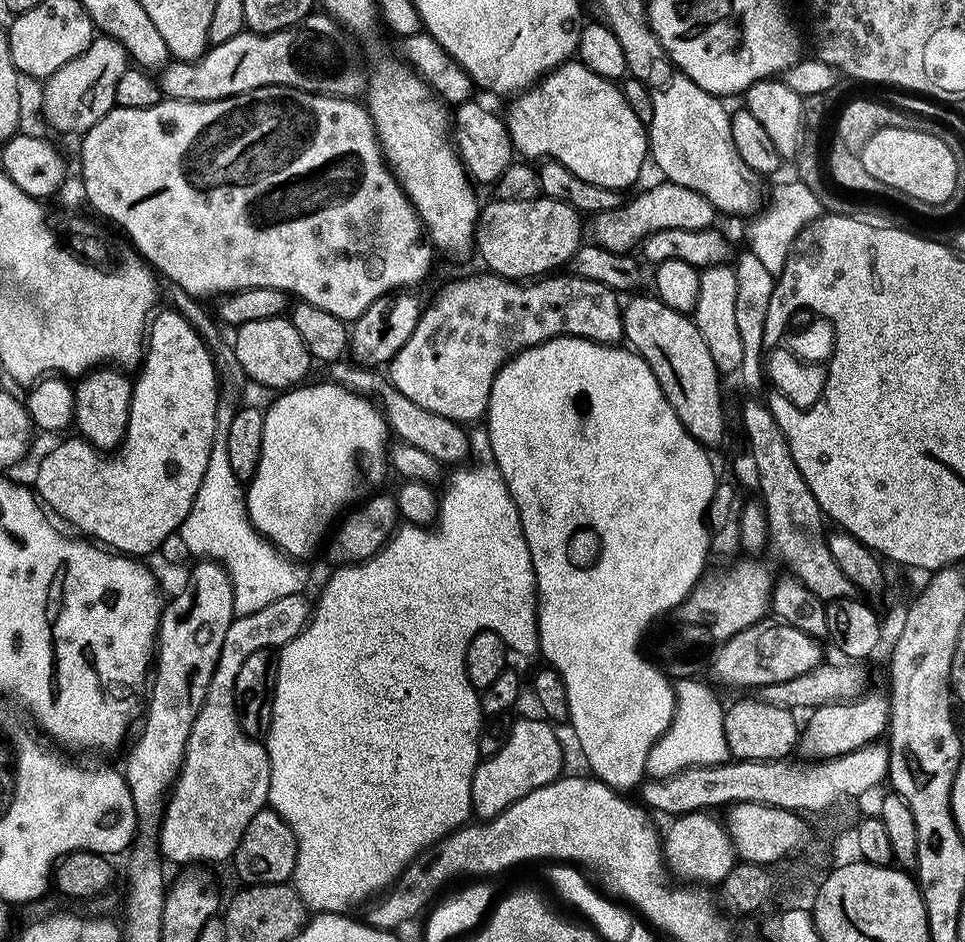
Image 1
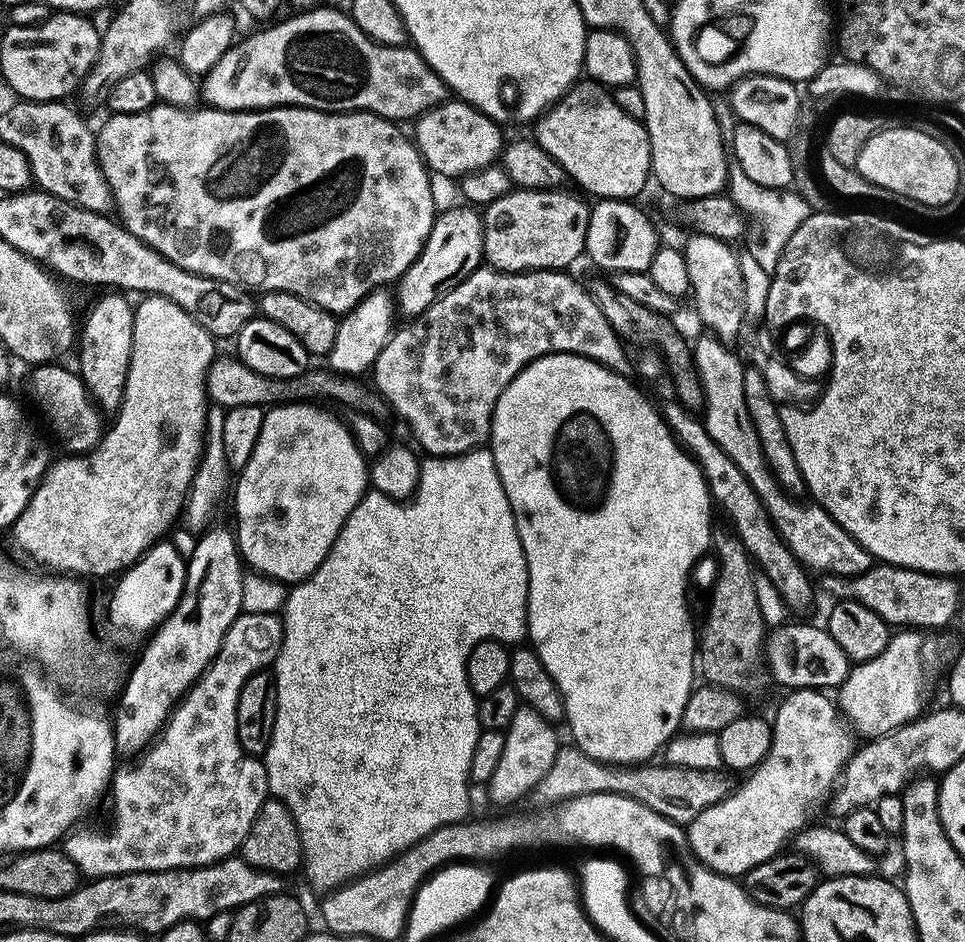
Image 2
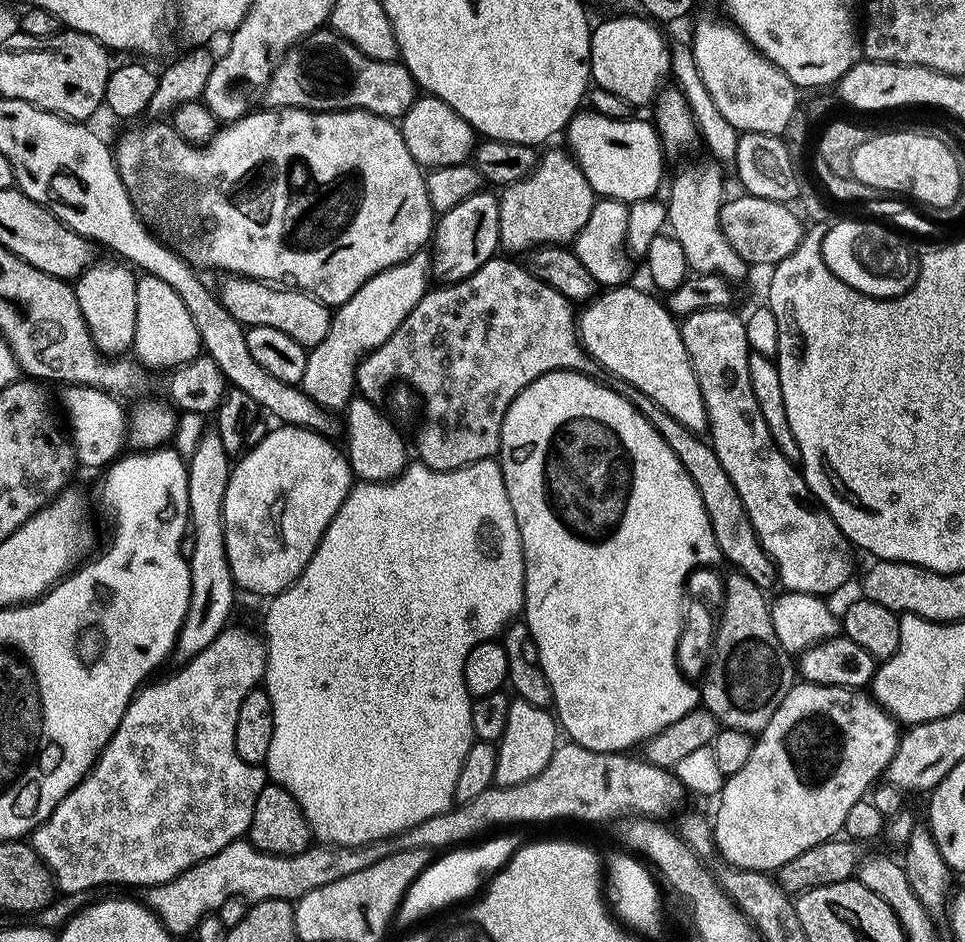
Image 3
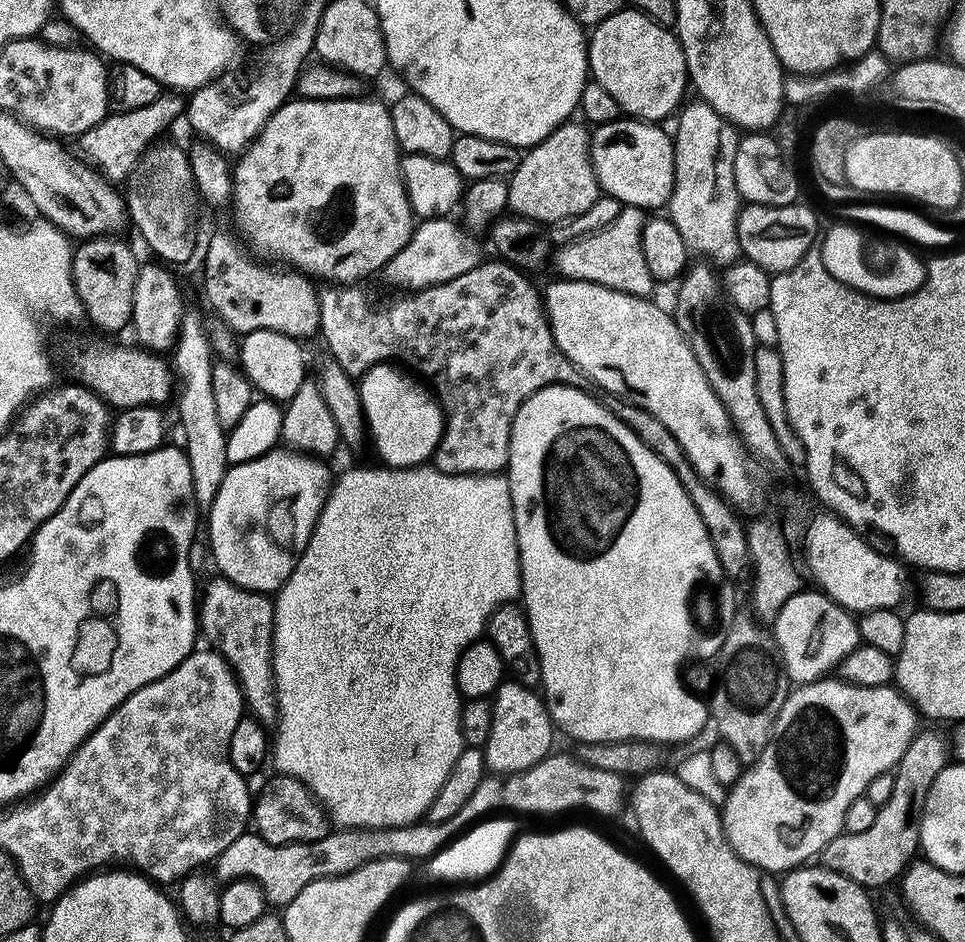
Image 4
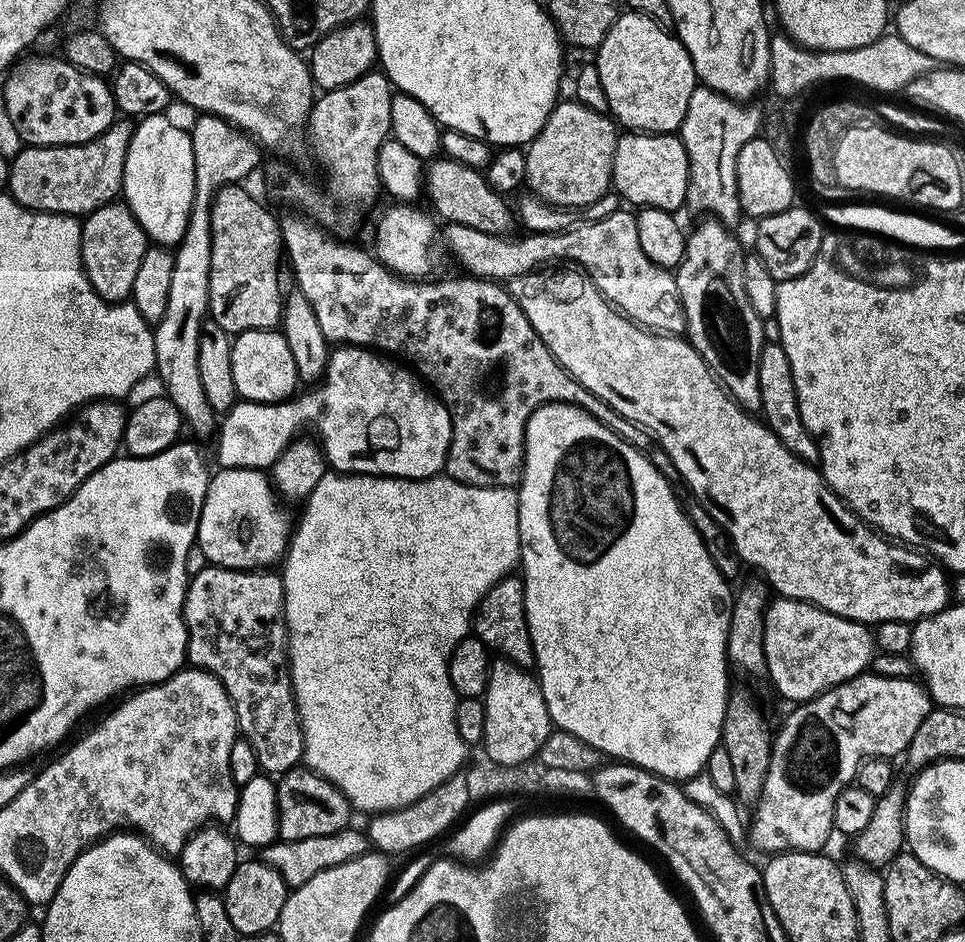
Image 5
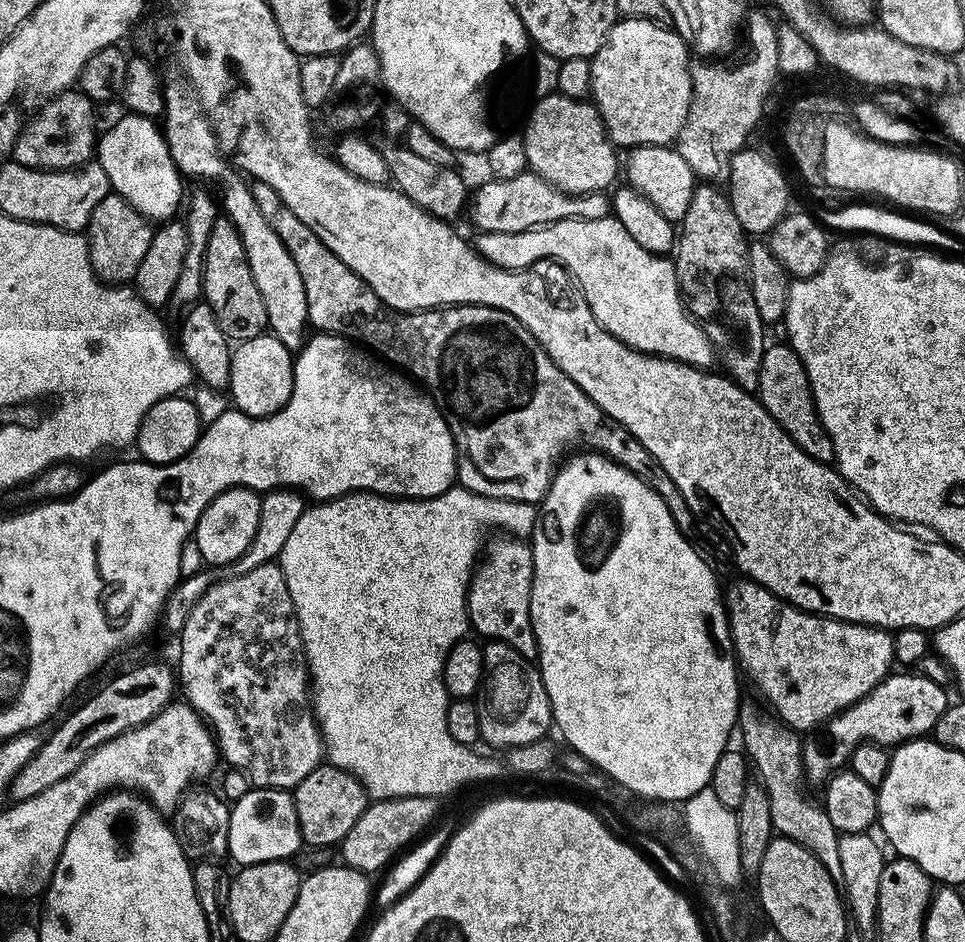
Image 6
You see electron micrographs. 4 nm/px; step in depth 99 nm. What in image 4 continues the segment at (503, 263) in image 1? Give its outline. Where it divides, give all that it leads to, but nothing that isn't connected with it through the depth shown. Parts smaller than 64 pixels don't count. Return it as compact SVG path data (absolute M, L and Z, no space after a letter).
M565 122L557 126L542 142L532 145L521 155L520 165L508 180L508 208L545 226L560 220L584 215L602 195L592 165L592 138L583 123Z

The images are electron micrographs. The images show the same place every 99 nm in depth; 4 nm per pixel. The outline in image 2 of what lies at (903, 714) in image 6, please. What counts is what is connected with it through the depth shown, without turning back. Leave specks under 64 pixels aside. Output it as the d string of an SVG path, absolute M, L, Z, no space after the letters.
M798 688L787 695L788 700L782 701L776 712L776 720L771 721L772 745L766 759L747 773L748 781L737 792L735 789L725 800L719 800L714 806L702 810L702 814L698 814L698 818L686 826L688 846L696 859L723 876L743 877L751 868L766 862L771 856L781 855L783 848L780 847L787 840L789 843L797 832L804 831L809 823L808 816L814 815L823 804L825 807L844 774L848 760L856 753L858 740L854 729L840 711L837 701L828 697L831 695L827 691Z

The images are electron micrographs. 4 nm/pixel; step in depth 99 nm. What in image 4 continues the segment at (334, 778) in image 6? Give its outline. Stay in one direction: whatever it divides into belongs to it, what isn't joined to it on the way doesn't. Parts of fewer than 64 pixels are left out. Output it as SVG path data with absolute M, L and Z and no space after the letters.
M272 774L254 796L251 823L254 831L271 844L301 844L314 842L330 831L328 813L319 800L298 778Z

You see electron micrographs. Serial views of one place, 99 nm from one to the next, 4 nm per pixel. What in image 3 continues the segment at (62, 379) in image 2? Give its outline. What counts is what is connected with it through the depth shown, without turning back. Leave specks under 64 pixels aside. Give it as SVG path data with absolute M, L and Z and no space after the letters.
M67 385L61 392L62 402L67 414L70 416L69 435L76 454L77 463L81 467L103 469L111 465L123 451L123 444L127 443L127 431L130 427L127 411L123 410L123 404L117 397L108 392L100 391L94 387L82 387L80 385Z

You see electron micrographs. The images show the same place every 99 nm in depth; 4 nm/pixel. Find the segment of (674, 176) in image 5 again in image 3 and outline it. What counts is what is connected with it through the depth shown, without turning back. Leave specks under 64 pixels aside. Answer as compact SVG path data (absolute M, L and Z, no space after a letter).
M580 110L568 123L567 136L567 151L575 158L582 174L586 174L586 182L590 182L597 197L631 202L650 200L659 193L656 191L664 176L666 153L661 145L659 132L649 121L647 124L639 118L606 118L606 114Z

